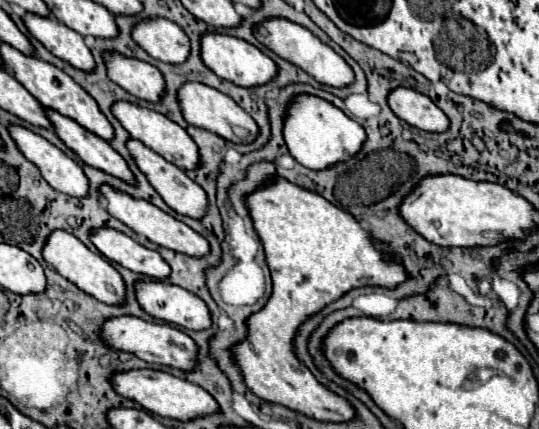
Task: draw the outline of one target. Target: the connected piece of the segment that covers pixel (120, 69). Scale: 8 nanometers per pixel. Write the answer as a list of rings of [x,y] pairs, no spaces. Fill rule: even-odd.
[[[112,50],[102,52],[108,78],[140,100],[156,102],[164,92],[164,78],[160,70],[148,62],[124,56]]]

